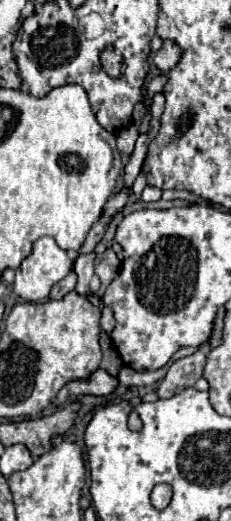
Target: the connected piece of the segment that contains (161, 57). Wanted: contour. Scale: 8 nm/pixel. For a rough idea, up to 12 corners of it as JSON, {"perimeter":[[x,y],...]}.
{"perimeter":[[164,40],[154,64],[170,72],[182,58],[182,48]]}

